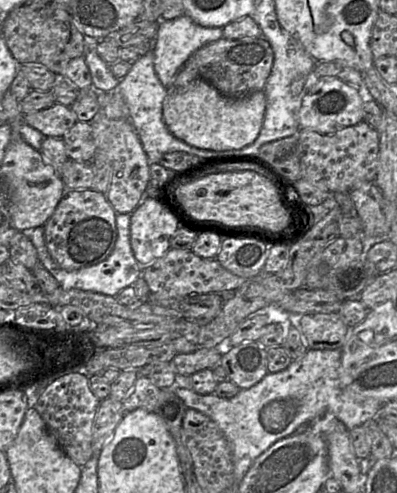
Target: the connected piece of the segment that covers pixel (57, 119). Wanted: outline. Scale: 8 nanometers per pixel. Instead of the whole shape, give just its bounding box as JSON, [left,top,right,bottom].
[23,103,77,138]

